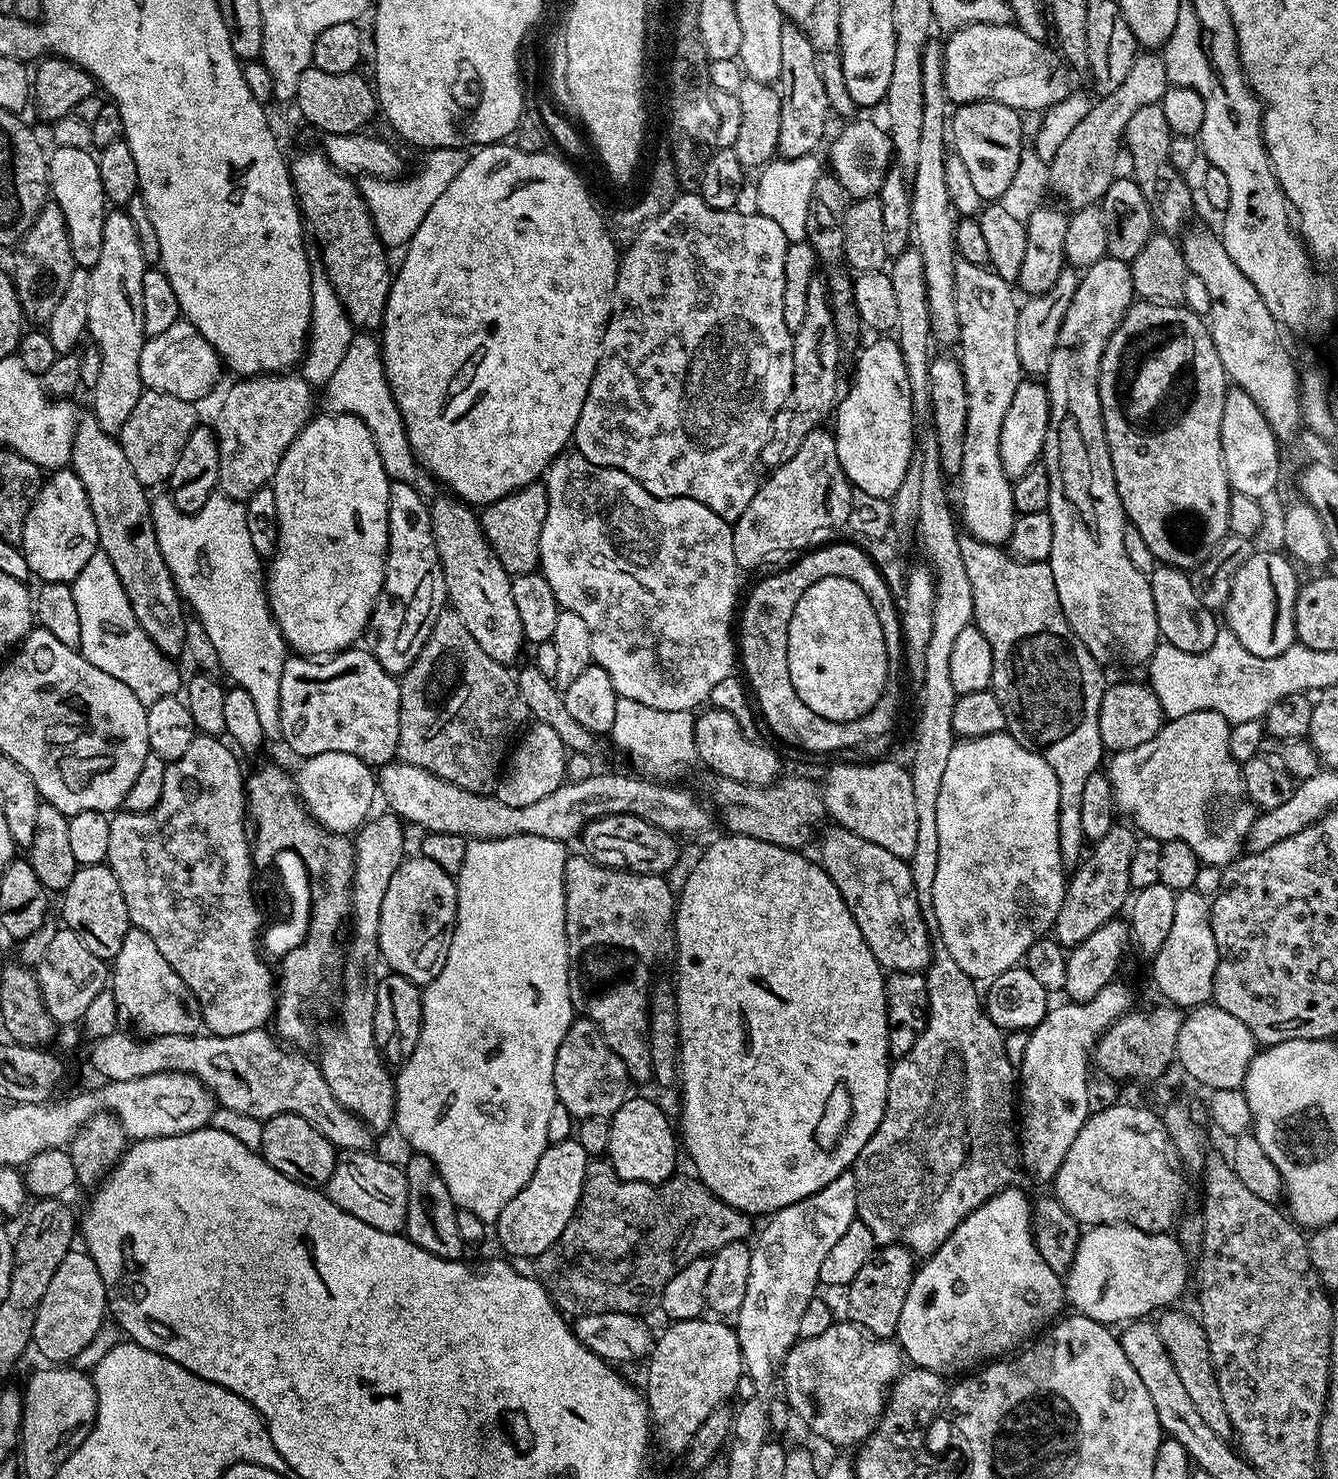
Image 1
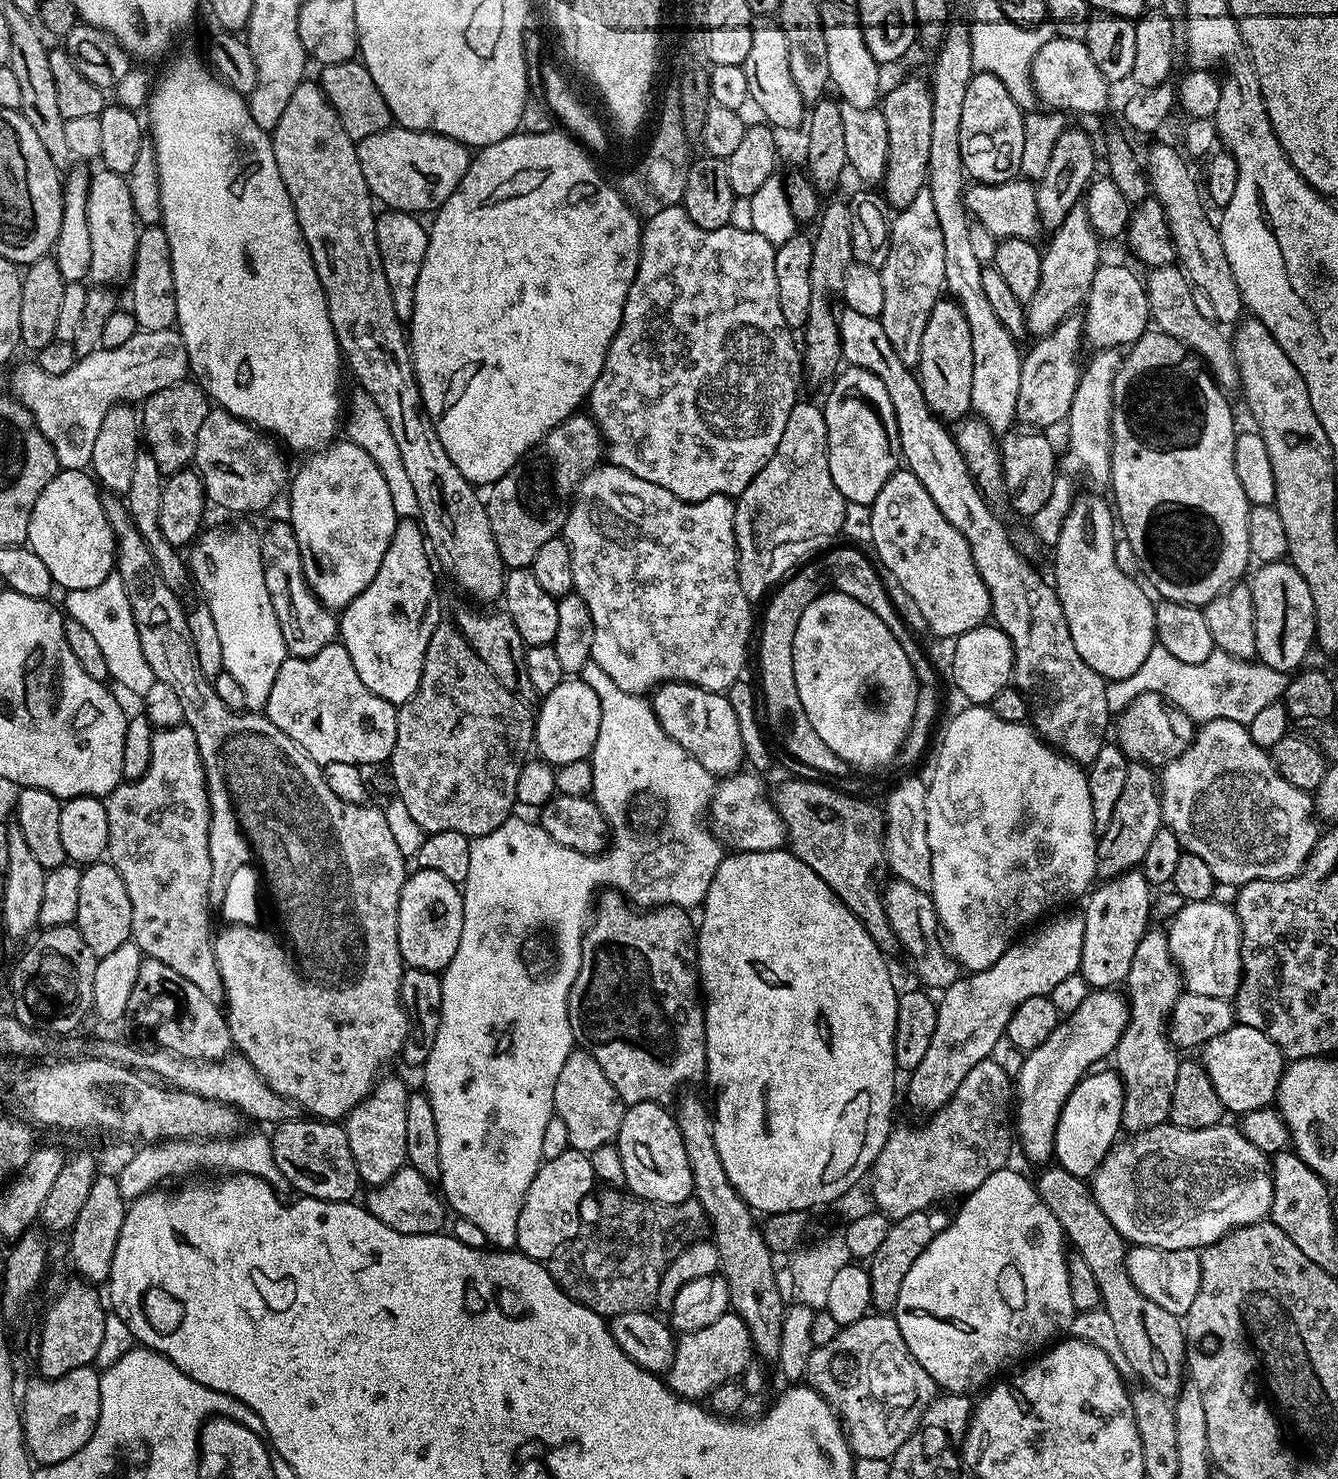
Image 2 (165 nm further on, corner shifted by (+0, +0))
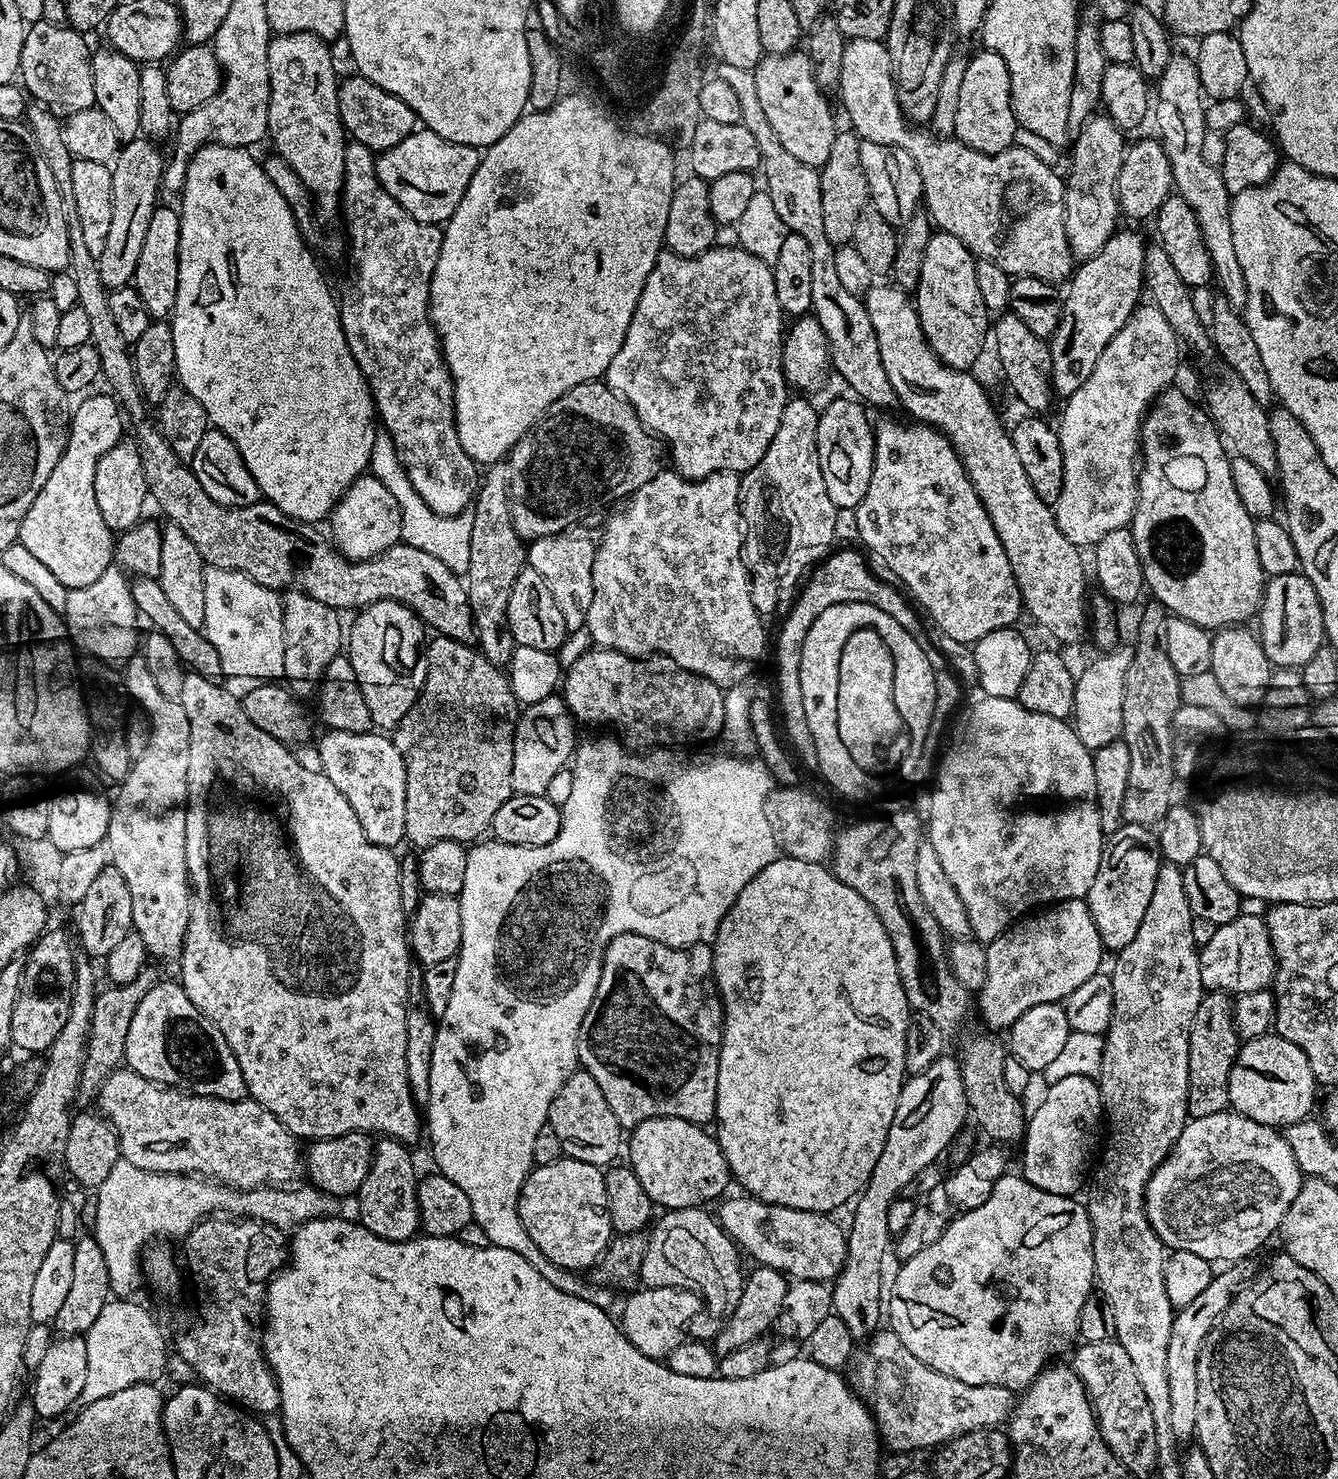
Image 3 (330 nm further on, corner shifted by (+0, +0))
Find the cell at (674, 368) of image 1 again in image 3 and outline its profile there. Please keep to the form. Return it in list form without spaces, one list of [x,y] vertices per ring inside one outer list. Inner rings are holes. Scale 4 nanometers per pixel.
[[[713,246],[694,257],[682,257],[664,250],[656,259],[654,270],[650,270],[646,286],[642,286],[642,294],[638,298],[638,306],[634,306],[634,318],[630,318],[626,338],[608,367],[606,383],[610,390],[617,392],[632,407],[634,414],[638,414],[644,431],[651,432],[653,436],[663,441],[667,451],[668,448],[672,451],[671,467],[687,480],[701,480],[715,472],[743,474],[758,466],[758,462],[762,462],[762,454],[766,454],[774,434],[778,434],[778,422],[782,422],[782,410],[790,398],[790,385],[784,379],[785,335],[786,317],[778,306],[778,294],[774,294],[772,270],[765,260],[754,258],[754,254],[739,246],[733,248]]]

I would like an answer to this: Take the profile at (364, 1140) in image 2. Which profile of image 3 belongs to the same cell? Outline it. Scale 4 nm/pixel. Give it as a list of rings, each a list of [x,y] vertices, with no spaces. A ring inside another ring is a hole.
[[[380,1138],[372,1149],[372,1165],[358,1193],[360,1200],[359,1223],[370,1234],[387,1240],[411,1240],[421,1231],[420,1211],[416,1185],[416,1164],[412,1161],[409,1147],[399,1140]]]

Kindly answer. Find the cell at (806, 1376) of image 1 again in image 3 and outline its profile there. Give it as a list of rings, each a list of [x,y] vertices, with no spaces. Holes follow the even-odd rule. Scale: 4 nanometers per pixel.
[[[891,1330],[874,1333],[872,1341],[863,1348],[864,1345],[853,1355],[846,1376],[852,1391],[867,1404],[885,1449],[909,1454],[915,1453],[915,1448],[935,1449],[967,1432],[996,1430],[1000,1423],[1001,1427],[1012,1415],[1013,1389],[1002,1386],[970,1386],[970,1382],[958,1382],[958,1378],[950,1378],[926,1366],[926,1362],[919,1358],[914,1358],[914,1354],[910,1354],[906,1346],[902,1346],[902,1338],[898,1338],[898,1334]]]

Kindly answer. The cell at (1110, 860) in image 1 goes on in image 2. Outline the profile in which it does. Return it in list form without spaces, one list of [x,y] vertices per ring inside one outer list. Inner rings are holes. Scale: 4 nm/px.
[[[1139,762],[1129,763],[1122,794],[1115,803],[1106,832],[1100,834],[1096,842],[1097,877],[1111,878],[1120,876],[1123,872],[1139,869],[1142,858],[1146,858],[1146,850],[1150,847],[1150,841],[1162,827],[1162,821],[1160,782],[1153,765]]]

